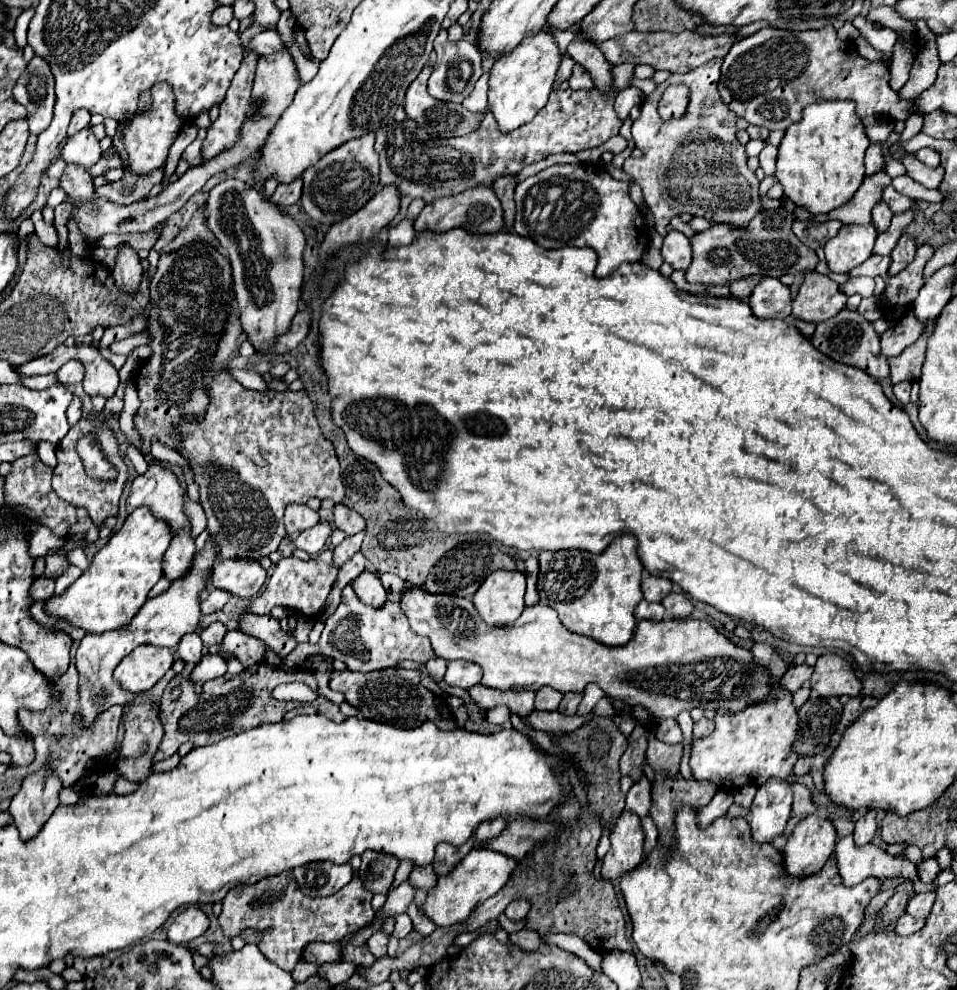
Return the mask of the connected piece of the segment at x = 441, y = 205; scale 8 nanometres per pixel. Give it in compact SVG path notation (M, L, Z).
M472 187L470 191L462 191L458 195L448 195L446 199L434 199L434 203L426 203L420 215L414 221L416 235L430 229L434 233L444 233L454 227L464 227L472 233L496 233L504 227L502 205L494 195L492 187Z

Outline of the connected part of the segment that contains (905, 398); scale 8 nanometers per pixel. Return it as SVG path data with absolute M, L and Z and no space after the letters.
M902 381L902 383L894 385L894 395L896 395L896 399L898 399L902 405L906 405L906 403L910 401L910 387L912 387L910 381Z

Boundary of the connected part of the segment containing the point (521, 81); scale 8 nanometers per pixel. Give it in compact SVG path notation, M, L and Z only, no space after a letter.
M546 29L534 37L526 37L510 55L504 55L494 63L490 71L486 111L494 115L498 129L502 133L514 131L520 125L526 125L546 105L554 85L558 63L560 63L560 55L558 55L556 39Z

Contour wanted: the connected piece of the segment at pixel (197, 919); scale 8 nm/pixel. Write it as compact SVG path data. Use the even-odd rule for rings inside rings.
M188 907L170 925L168 941L176 943L176 945L184 945L184 943L204 935L208 927L210 927L208 915L202 909L198 909L198 907Z

